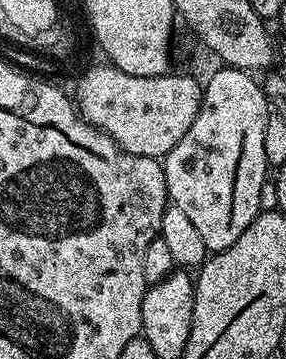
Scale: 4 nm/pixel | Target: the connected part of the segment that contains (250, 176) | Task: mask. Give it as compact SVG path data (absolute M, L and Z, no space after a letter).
M219 67L203 85L203 102L193 127L161 161L170 204L181 207L212 254L233 247L264 204L263 184L269 181L265 159L269 102L264 86L251 77L246 69Z

